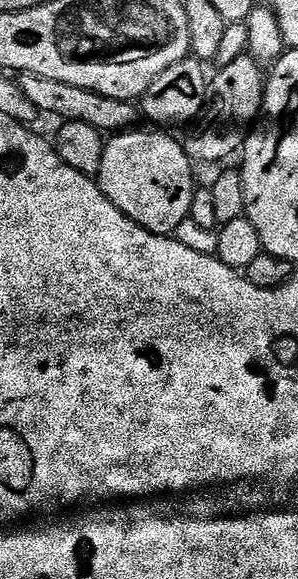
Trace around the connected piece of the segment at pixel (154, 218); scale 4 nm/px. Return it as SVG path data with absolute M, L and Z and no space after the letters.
M141 127L121 131L106 139L103 162L95 179L106 198L115 202L127 218L156 236L167 236L176 233L179 222L189 219L195 191L195 164L185 153L185 145L180 139L168 136L165 130Z

